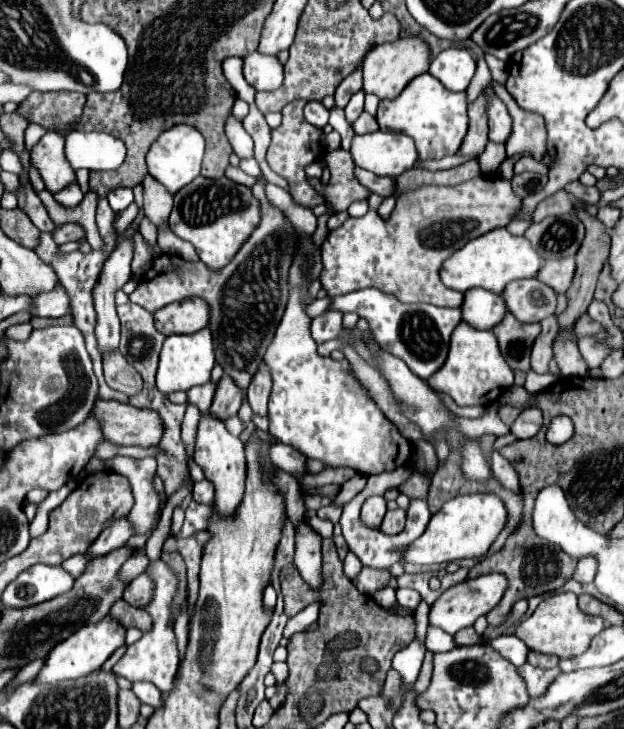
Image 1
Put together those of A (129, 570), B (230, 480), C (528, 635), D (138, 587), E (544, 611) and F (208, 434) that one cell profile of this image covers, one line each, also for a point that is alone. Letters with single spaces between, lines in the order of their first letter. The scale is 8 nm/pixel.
A
B F
C E
D

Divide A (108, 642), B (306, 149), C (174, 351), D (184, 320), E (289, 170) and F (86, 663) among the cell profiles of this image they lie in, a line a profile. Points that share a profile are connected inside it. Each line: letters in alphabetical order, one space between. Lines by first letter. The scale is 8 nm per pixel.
A F
B E
C
D

